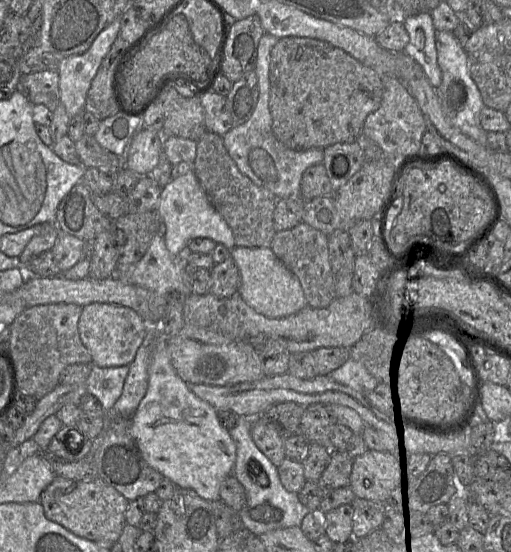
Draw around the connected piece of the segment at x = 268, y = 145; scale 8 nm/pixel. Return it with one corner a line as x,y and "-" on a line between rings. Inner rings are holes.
265,33
258,46
255,72
259,83
259,99
251,117
243,124
234,126
224,134
224,146
236,163
239,171
255,185
273,194
277,199
300,196
301,178
304,171
318,163
323,163
323,148
293,150
282,144
272,131
272,117
269,109
270,98
270,52
278,42
277,38

